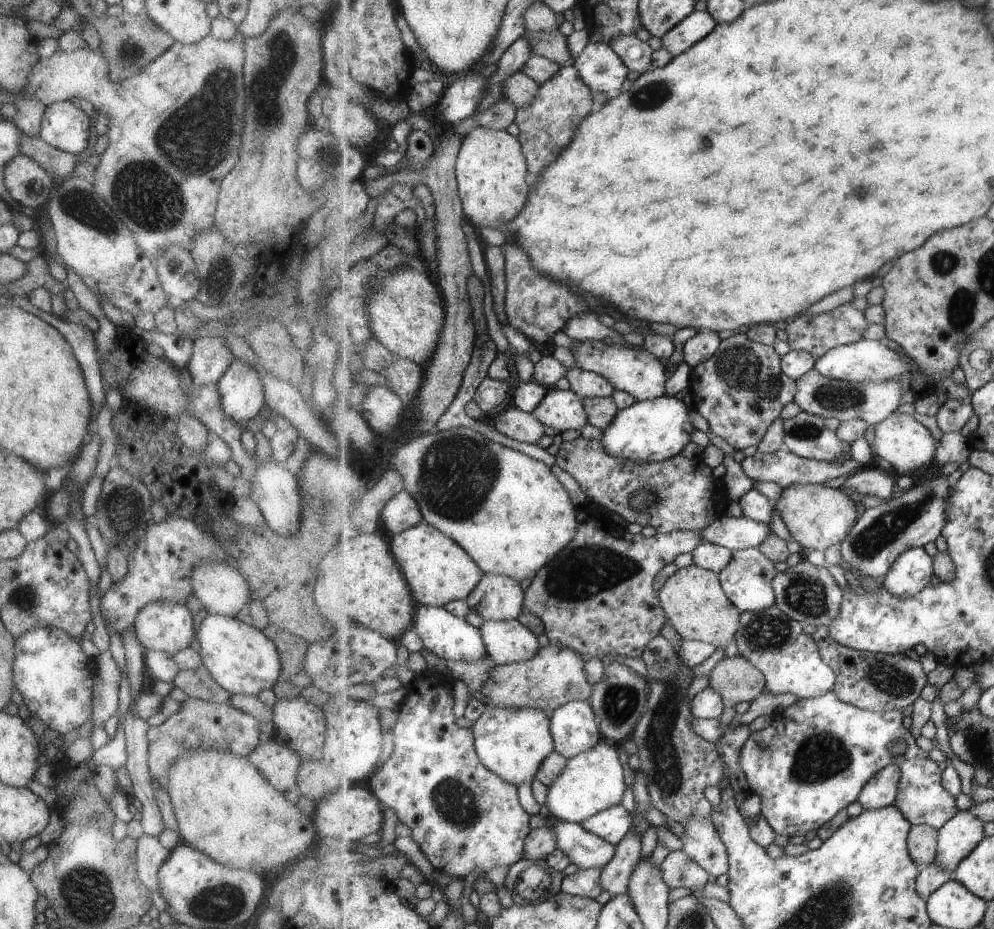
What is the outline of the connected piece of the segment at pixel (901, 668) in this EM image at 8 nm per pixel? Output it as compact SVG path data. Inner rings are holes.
M829 625L818 626L813 636L818 642L822 657L837 673L838 679L833 689L841 700L854 704L856 707L873 712L903 712L907 706L917 702L923 688L929 685L926 669L921 662L903 653L855 650L835 640L830 633Z

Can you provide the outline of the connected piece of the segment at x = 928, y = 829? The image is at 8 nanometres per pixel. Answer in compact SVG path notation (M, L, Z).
M915 825L910 830L908 847L911 858L921 868L931 865L937 856L939 831L931 825Z

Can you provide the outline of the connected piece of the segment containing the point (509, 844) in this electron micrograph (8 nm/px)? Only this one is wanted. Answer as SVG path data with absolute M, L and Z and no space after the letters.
M427 670L423 675L415 676L411 684L407 686L409 694L406 703L400 711L400 717L396 727L392 730L394 749L390 757L384 762L383 766L376 770L366 782L368 787L379 797L383 806L393 808L399 822L406 824L412 831L411 837L425 854L425 857L431 862L433 868L437 871L446 873L453 877L468 877L473 871L484 871L488 873L495 867L510 867L526 856L526 838L532 831L531 815L520 801L518 786L503 780L497 776L491 769L483 764L476 748L476 738L471 728L459 728L457 726L457 718L453 714L453 706L455 706L455 696L451 691L452 682L446 681L444 675L439 675L431 670Z

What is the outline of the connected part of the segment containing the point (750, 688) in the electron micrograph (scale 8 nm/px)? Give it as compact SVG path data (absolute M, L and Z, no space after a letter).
M741 654L735 655L734 657L724 656L711 670L709 684L717 690L719 694L722 694L724 713L720 721L729 727L737 717L735 706L737 706L739 702L753 702L753 700L761 694L761 690L765 688L765 675L763 671L759 670L746 656Z

